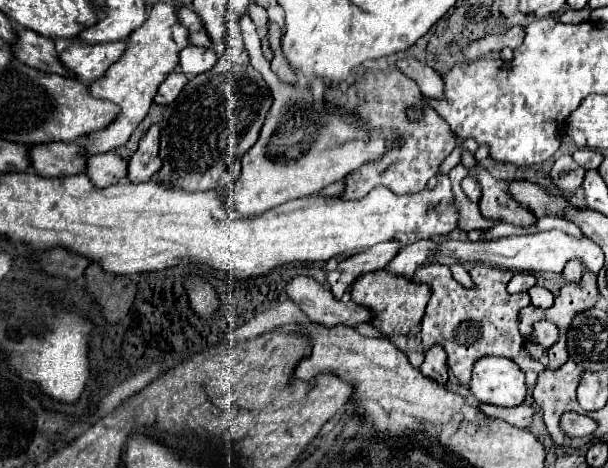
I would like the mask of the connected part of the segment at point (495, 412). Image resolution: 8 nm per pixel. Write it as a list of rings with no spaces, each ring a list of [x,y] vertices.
[[[480,403],[478,405],[480,411],[484,411],[484,415],[488,417],[494,417],[494,419],[502,419],[510,425],[516,425],[516,427],[528,427],[530,421],[532,421],[532,415],[534,415],[534,409],[528,407],[528,405],[518,405],[518,407],[496,407],[496,405],[486,405],[486,403]]]

